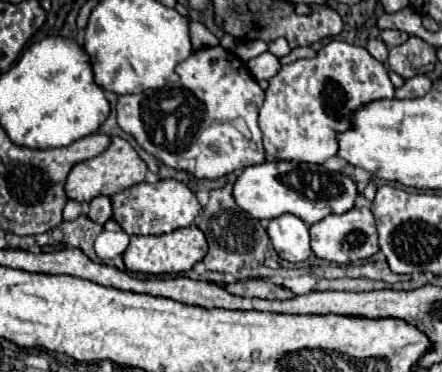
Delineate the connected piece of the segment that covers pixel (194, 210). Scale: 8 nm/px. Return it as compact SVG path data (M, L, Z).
M159 179L157 183L139 183L111 197L113 219L127 235L161 235L181 227L189 227L201 211L195 193L177 179Z

